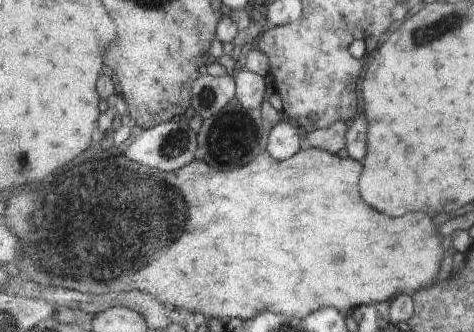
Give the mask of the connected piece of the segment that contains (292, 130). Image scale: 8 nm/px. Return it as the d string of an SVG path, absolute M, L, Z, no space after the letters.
M284 120L278 122L269 132L266 151L276 160L286 160L294 156L305 142L300 139L297 124Z

